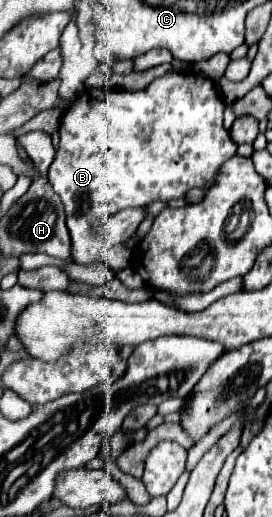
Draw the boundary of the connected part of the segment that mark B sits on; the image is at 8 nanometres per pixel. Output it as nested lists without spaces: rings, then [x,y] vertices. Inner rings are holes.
[[[173,72],[167,74],[163,78],[153,80],[145,90],[141,92],[123,92],[123,90],[93,90],[87,88],[79,94],[79,98],[73,102],[71,110],[65,112],[65,116],[61,118],[61,126],[59,126],[59,146],[57,146],[57,156],[49,168],[49,182],[53,186],[53,190],[61,196],[61,202],[65,206],[67,212],[67,228],[71,232],[71,240],[73,240],[73,260],[77,264],[93,264],[99,260],[99,250],[103,246],[103,242],[99,240],[99,234],[95,232],[95,226],[99,220],[117,214],[123,208],[131,208],[131,206],[147,206],[155,200],[161,202],[169,202],[173,198],[183,198],[187,194],[187,190],[191,188],[211,188],[213,180],[217,176],[217,170],[221,168],[223,162],[227,162],[231,156],[235,156],[237,144],[229,138],[229,132],[223,128],[223,110],[225,110],[225,100],[221,98],[221,92],[217,90],[215,82],[209,80],[203,74],[183,74],[183,72]]]

